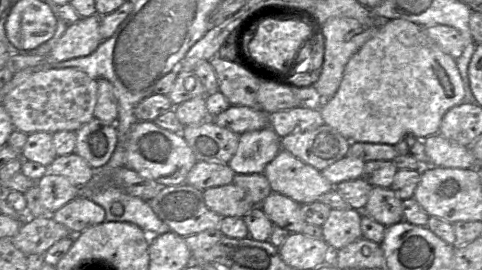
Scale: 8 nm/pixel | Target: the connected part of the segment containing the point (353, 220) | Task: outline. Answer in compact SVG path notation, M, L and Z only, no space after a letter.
M331 209L322 225L323 239L332 251L337 251L362 238L362 212L355 209Z

